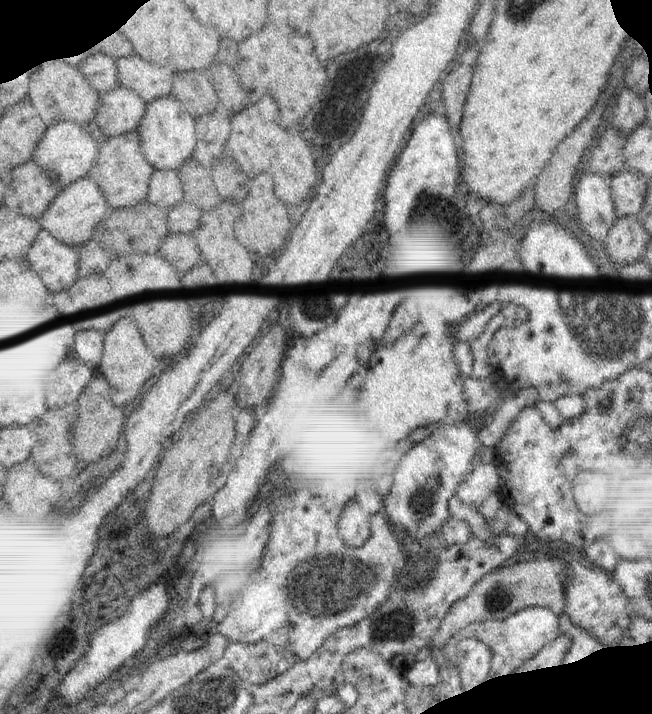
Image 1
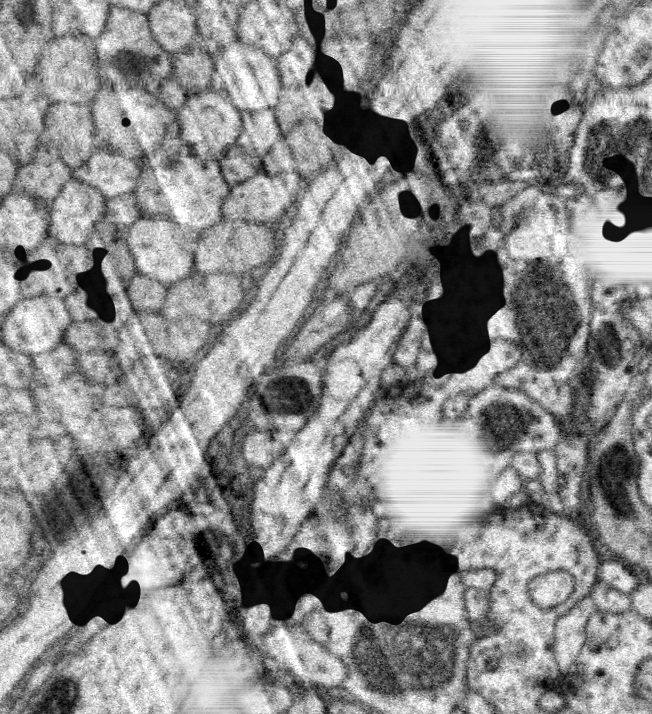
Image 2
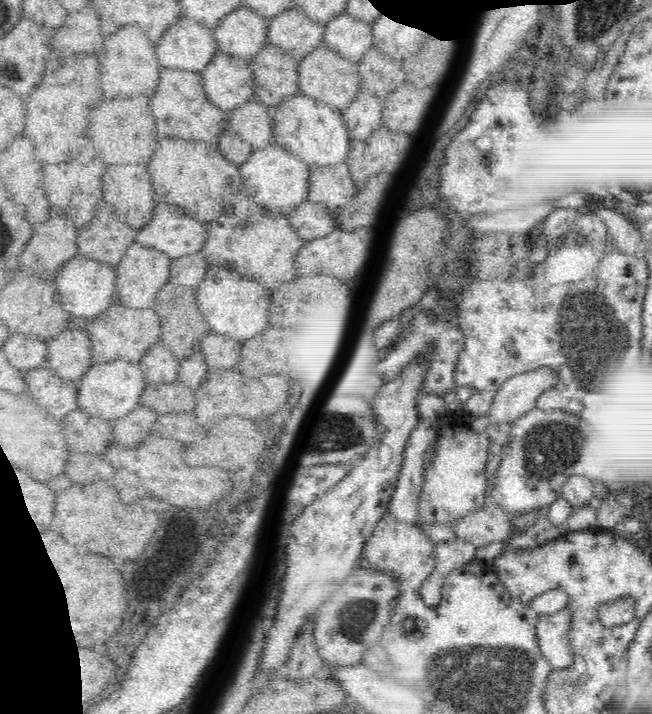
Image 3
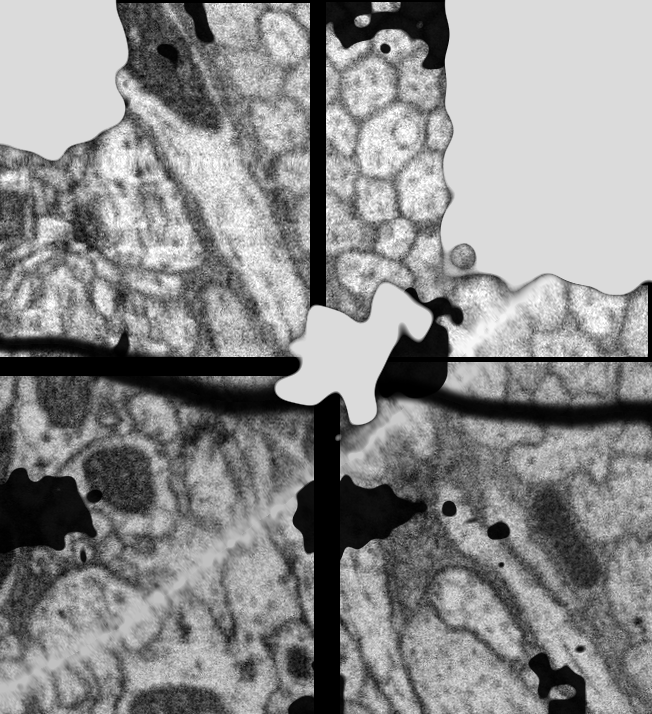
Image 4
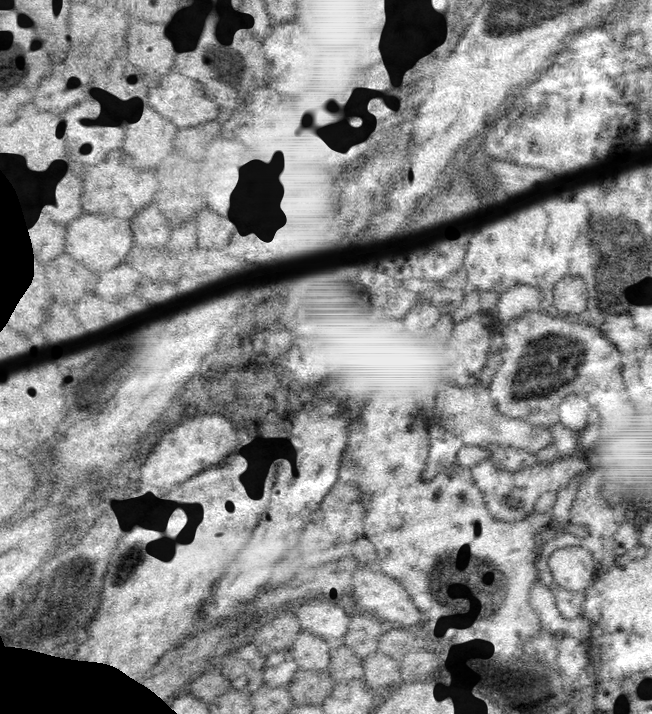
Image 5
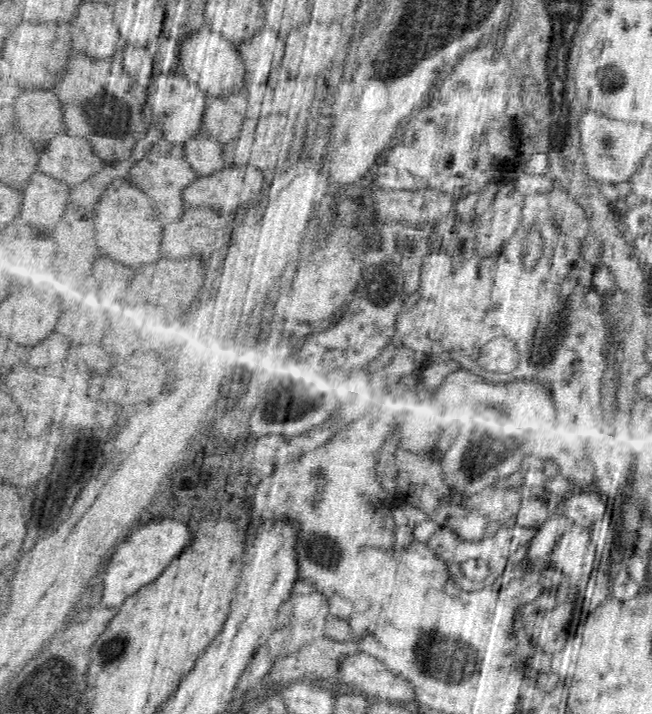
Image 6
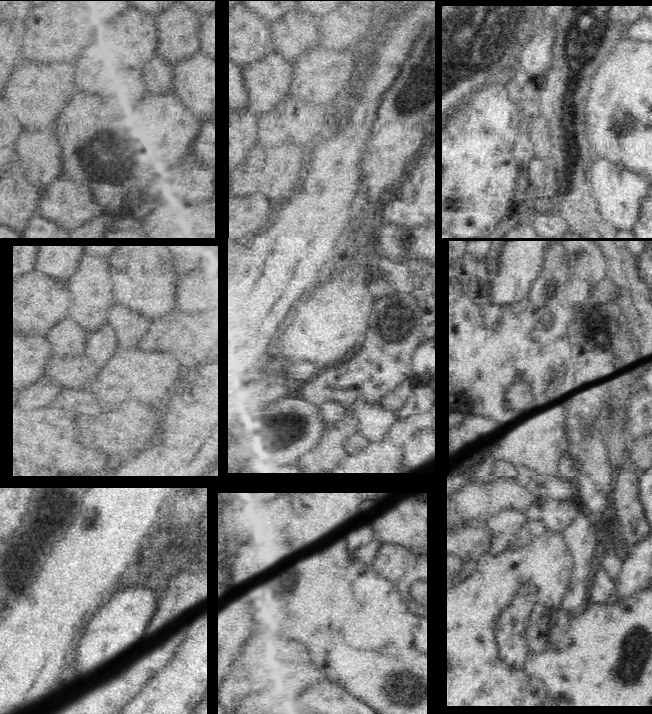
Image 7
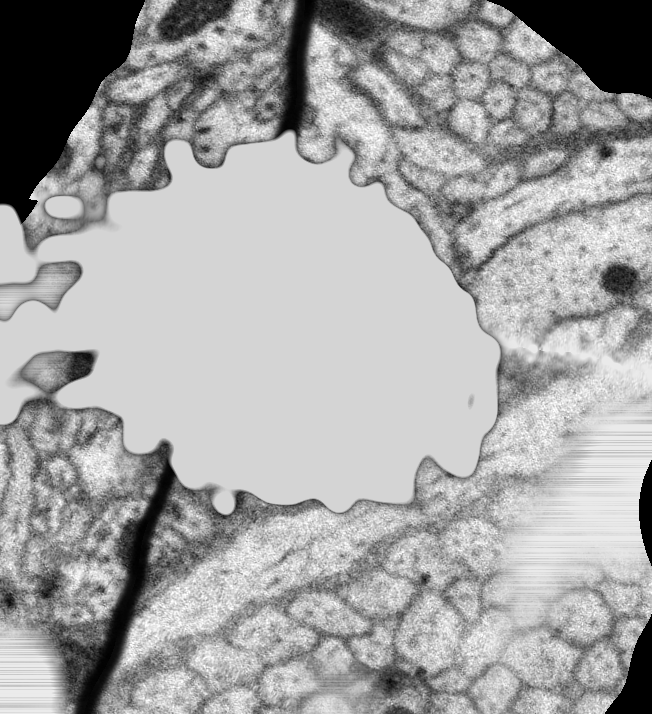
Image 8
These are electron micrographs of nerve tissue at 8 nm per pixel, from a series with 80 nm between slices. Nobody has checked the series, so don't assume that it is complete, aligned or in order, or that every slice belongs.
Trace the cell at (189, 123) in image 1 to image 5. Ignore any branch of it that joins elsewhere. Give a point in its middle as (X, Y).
(98, 241)

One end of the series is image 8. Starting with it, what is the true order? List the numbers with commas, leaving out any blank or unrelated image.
8, 7, 6, 5, 4, 3, 2, 1

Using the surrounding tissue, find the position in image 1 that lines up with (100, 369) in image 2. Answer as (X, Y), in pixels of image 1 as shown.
(227, 177)

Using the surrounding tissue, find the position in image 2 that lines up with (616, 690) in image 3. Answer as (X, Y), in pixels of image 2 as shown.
(544, 669)

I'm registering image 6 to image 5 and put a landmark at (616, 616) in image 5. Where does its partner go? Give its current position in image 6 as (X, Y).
(592, 671)

